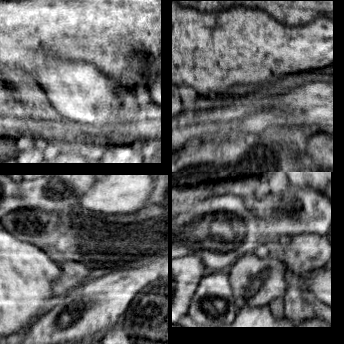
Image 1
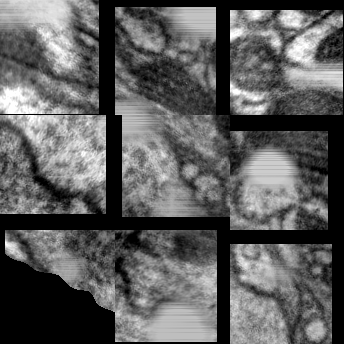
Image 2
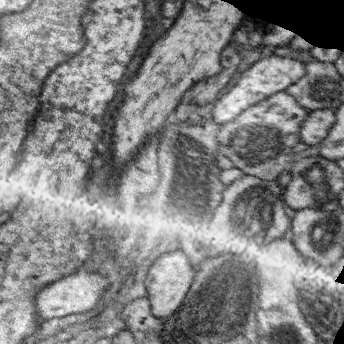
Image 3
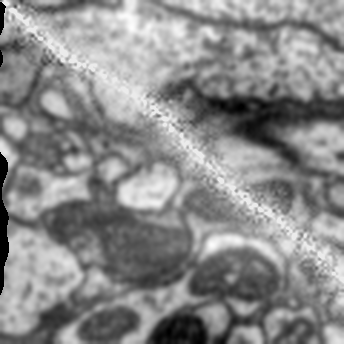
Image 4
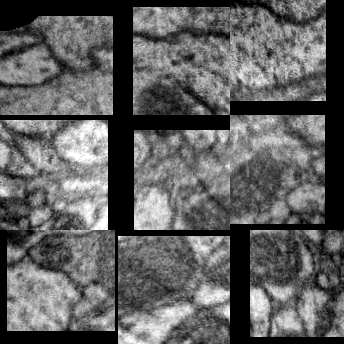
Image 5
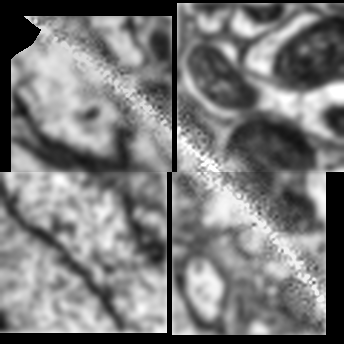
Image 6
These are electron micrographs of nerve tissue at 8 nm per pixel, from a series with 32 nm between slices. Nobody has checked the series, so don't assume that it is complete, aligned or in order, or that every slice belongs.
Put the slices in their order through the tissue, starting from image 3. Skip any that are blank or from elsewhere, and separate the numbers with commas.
3, 4, 6, 1, 5, 2

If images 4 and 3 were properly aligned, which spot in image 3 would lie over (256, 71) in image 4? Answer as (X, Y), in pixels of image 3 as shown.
(75, 133)

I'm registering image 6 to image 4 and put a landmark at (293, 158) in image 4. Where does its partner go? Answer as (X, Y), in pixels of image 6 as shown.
(135, 137)

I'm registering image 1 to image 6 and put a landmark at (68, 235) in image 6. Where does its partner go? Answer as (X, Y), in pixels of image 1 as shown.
(208, 25)

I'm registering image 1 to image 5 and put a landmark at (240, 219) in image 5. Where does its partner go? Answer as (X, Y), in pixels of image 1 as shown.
(245, 189)

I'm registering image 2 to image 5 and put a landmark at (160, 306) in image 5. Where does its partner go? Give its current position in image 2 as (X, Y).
(336, 92)

